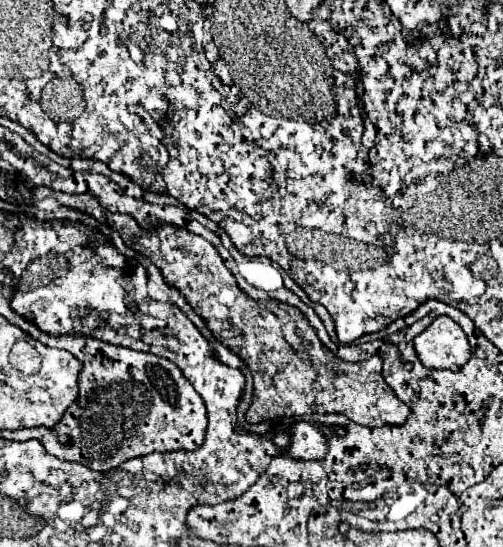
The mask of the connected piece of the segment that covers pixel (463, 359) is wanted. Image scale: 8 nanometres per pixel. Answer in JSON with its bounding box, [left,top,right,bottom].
[413,316,471,372]

